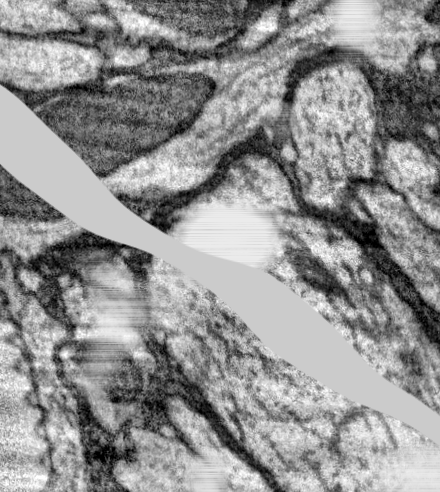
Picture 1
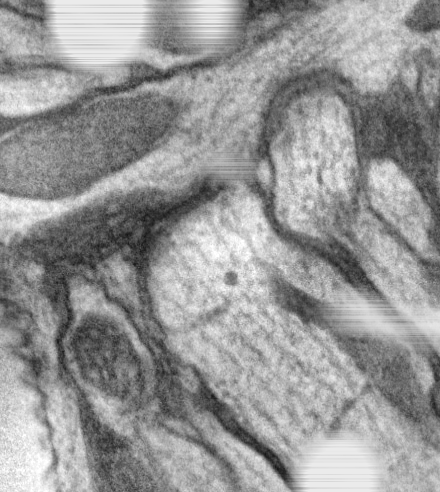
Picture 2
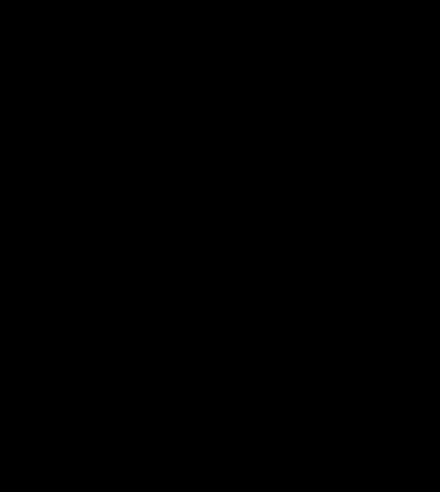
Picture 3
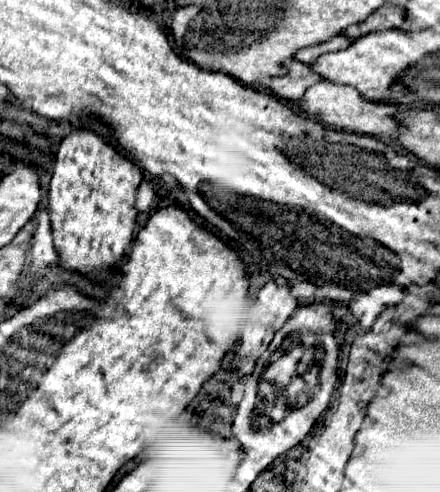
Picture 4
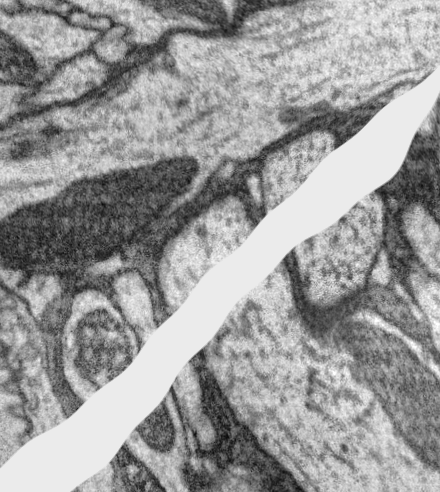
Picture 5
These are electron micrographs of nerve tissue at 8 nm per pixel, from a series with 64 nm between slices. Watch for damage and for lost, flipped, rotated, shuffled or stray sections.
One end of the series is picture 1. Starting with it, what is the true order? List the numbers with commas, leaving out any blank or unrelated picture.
1, 2, 4, 5

